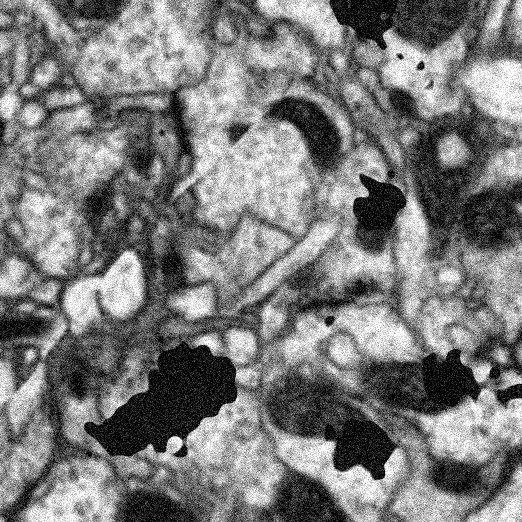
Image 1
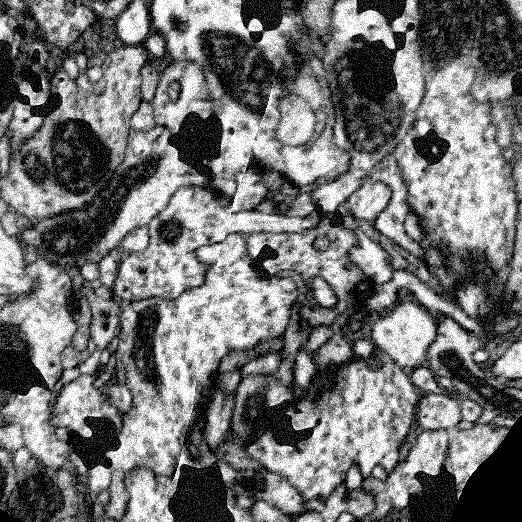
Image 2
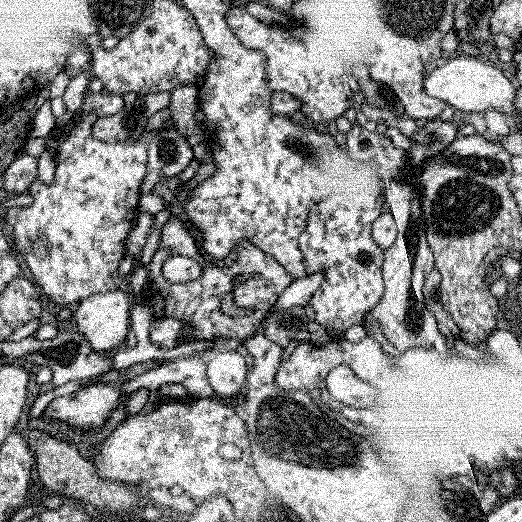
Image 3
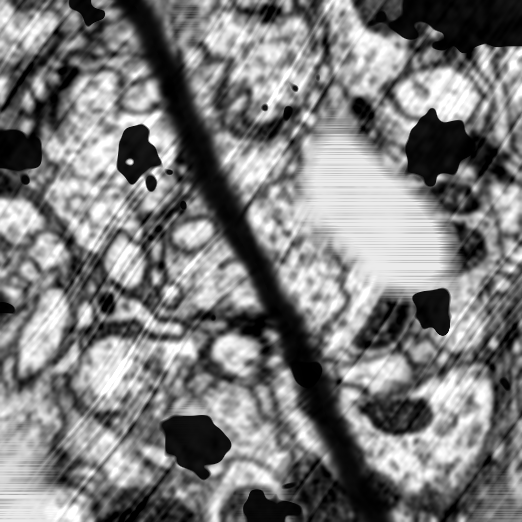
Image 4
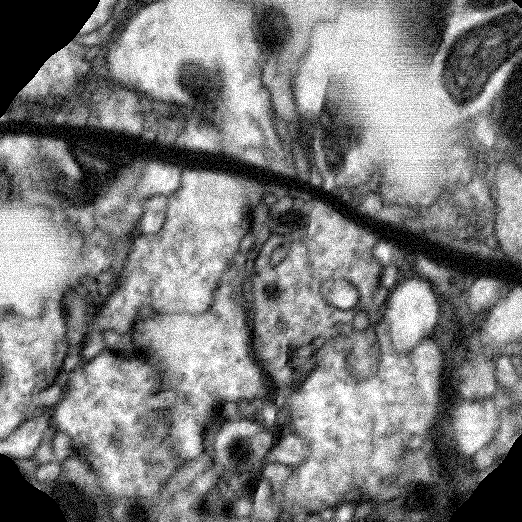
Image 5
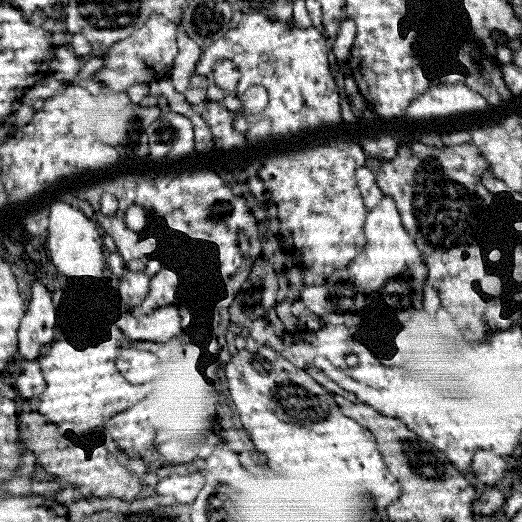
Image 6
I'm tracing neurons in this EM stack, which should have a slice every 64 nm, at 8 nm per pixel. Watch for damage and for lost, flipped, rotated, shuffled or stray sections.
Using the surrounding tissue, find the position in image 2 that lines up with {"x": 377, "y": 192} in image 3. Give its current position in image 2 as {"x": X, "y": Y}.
{"x": 123, "y": 270}

